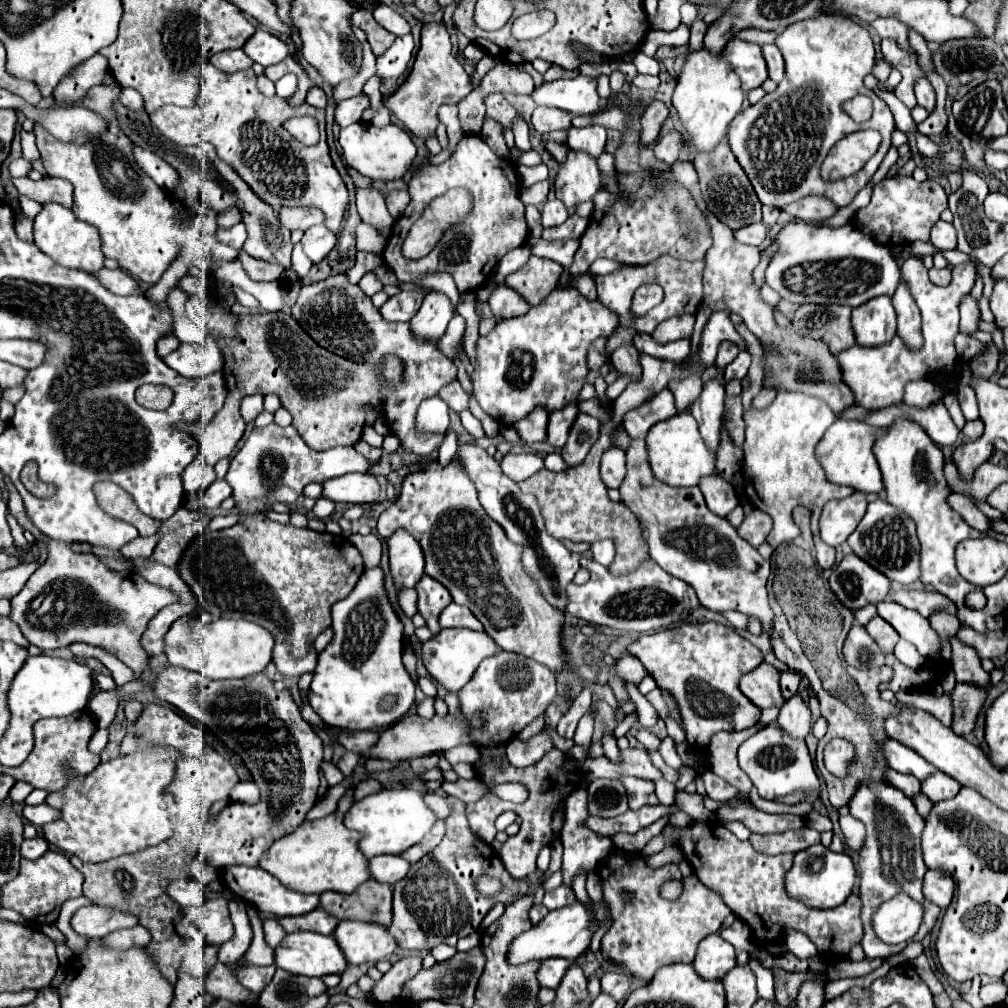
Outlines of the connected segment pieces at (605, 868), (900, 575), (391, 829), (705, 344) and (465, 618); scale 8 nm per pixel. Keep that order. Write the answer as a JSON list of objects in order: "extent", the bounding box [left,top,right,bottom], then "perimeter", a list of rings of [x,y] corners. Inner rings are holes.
[{"extent":[597,852,731,982],"perimeter":[[[617,852],[601,862],[597,872],[603,884],[603,900],[609,900],[613,908],[613,924],[601,940],[603,958],[615,962],[617,968],[625,968],[625,972],[637,972],[637,976],[647,982],[665,964],[691,964],[697,954],[697,944],[717,932],[731,914],[727,904],[723,904],[715,892],[709,892],[697,876],[691,874],[683,878],[677,864],[651,870],[643,860],[633,860]],[[671,878],[683,882],[683,892],[677,900],[665,900],[659,894],[663,882]],[[625,892],[629,892],[629,898],[625,898]]]},{"extent":[847,498,919,586],"perimeter":[[[883,498],[869,502],[863,520],[847,538],[847,544],[855,556],[877,568],[891,582],[907,586],[919,578],[919,540],[915,534],[915,524],[913,520],[909,520],[909,516],[905,516],[905,512],[897,510]]]},{"extent":[345,788,437,858],"perimeter":[[[383,788],[355,802],[345,816],[345,826],[361,834],[359,848],[367,858],[379,854],[403,854],[413,844],[421,842],[437,822],[435,812],[425,804],[423,798],[425,794],[413,788]]]},{"extent":[699,310,745,366],"perimeter":[[[719,310],[719,312],[711,314],[709,324],[705,326],[705,330],[701,334],[701,342],[699,342],[699,358],[703,360],[703,366],[715,364],[717,346],[723,340],[729,340],[729,336],[737,336],[737,342],[739,342],[741,350],[745,350],[745,344],[743,344],[741,336],[735,332],[729,314],[731,314],[729,310]]]},{"extent":[439,604,483,630],"perimeter":[[[449,604],[441,612],[439,624],[441,624],[441,628],[473,628],[473,630],[483,630],[481,622],[469,612],[469,608],[457,606],[457,604]]]}]

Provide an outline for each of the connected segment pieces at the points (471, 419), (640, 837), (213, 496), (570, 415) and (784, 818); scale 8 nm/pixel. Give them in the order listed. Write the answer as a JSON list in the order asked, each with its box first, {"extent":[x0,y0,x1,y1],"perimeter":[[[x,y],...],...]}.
[{"extent":[461,410,485,438],"perimeter":[[[469,410],[461,412],[461,422],[463,422],[463,428],[465,428],[473,438],[485,438],[485,432],[483,432],[483,428],[481,428],[481,422],[479,422]]]},{"extent":[612,816,669,853],"perimeter":[[[664,816],[636,834],[617,833],[612,837],[614,847],[626,853],[639,853],[649,840],[662,832],[668,822],[669,816]]]},{"extent":[203,480,231,508],"perimeter":[[[215,480],[205,492],[203,492],[203,506],[205,508],[217,508],[225,498],[231,496],[231,486],[225,480]]]},{"extent":[547,408,579,448],"perimeter":[[[567,408],[549,414],[549,436],[547,436],[547,442],[551,446],[563,448],[563,444],[569,438],[569,430],[571,430],[577,414],[579,414],[579,410],[567,410]]]},{"extent":[715,804,803,834],"perimeter":[[[747,804],[741,806],[723,806],[715,812],[717,820],[721,822],[731,822],[731,820],[739,820],[743,822],[751,832],[759,832],[759,834],[771,834],[771,832],[785,832],[785,830],[795,830],[803,826],[801,816],[795,814],[767,814],[761,812],[757,808],[751,808]]]}]

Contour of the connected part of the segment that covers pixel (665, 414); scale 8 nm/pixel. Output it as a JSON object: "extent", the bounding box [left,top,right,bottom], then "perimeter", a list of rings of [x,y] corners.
{"extent":[623,388,677,438],"perimeter":[[[665,388],[651,402],[645,402],[641,408],[635,408],[629,414],[625,414],[623,426],[625,426],[625,432],[631,438],[645,438],[647,432],[657,422],[661,422],[661,420],[665,420],[665,418],[669,418],[673,414],[677,414],[673,394]]]}

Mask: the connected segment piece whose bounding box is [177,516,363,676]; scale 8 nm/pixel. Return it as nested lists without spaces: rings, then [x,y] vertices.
[[[249,516],[239,520],[235,526],[219,530],[217,540],[207,534],[199,534],[189,542],[177,572],[185,580],[189,576],[189,588],[213,618],[243,618],[257,622],[271,630],[275,638],[273,662],[287,676],[301,676],[317,666],[317,650],[313,650],[315,638],[331,626],[331,606],[349,596],[357,580],[363,574],[361,554],[343,536],[329,532],[313,532],[309,528],[295,528],[271,522],[265,516]]]

